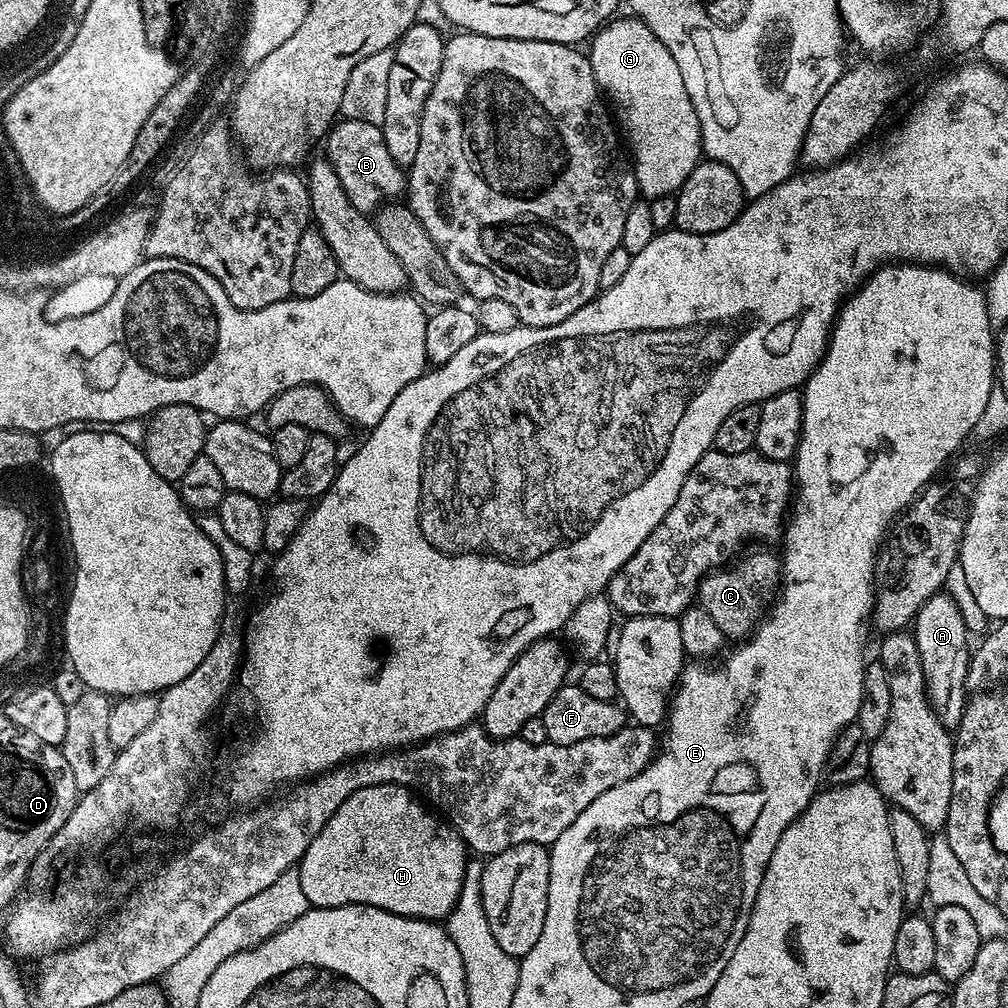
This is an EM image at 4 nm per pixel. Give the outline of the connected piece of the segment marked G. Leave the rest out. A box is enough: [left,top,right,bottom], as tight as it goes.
[590,19,702,198]

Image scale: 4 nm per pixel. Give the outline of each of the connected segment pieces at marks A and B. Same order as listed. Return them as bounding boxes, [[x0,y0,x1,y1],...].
[[910,591,970,730],[326,118,405,213]]

